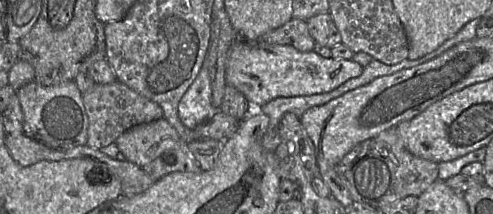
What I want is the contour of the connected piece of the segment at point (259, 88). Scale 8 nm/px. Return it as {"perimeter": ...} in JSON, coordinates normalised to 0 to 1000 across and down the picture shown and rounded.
{"perimeter":[[[479,182],[465,224],[456,369],[511,486],[527,505],[564,453],[621,449],[667,430],[734,346],[738,313],[716,276],[659,271],[639,238],[611,243],[588,210]]]}

